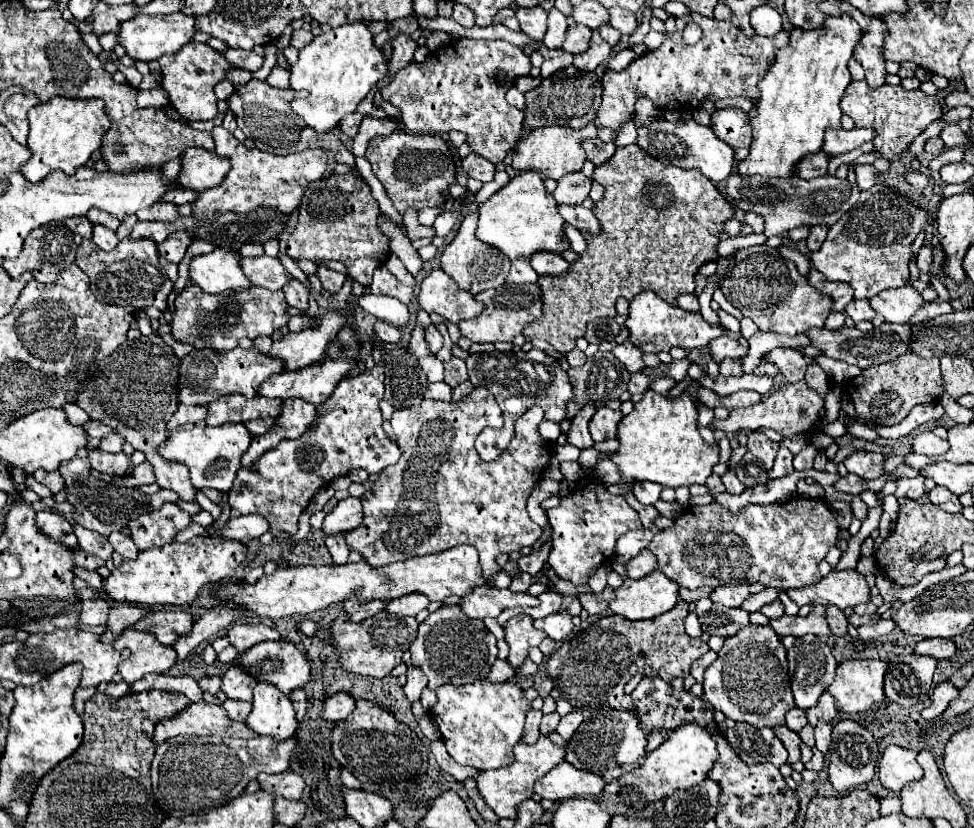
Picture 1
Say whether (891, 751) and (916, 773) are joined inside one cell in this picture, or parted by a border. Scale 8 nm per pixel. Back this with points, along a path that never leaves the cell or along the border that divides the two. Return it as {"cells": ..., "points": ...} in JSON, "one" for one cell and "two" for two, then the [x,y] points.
{"cells":"one","points":[[913,771]]}

